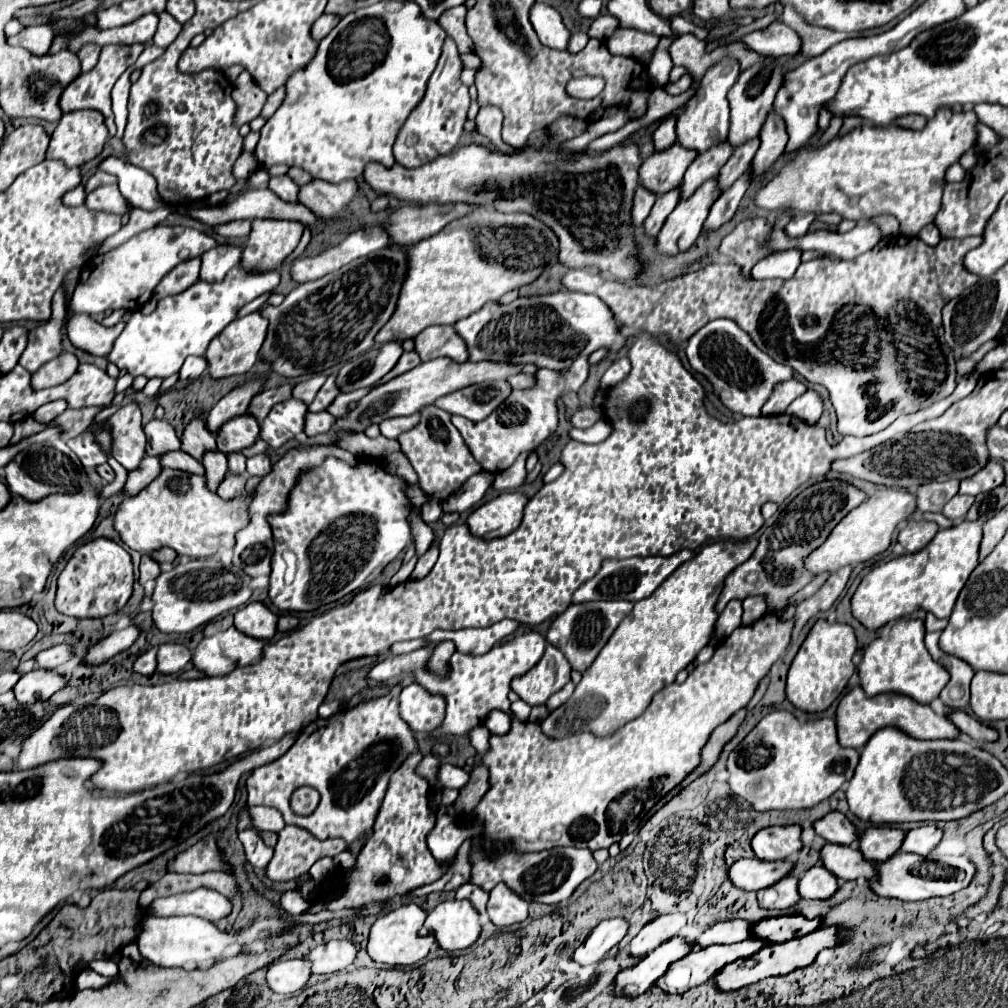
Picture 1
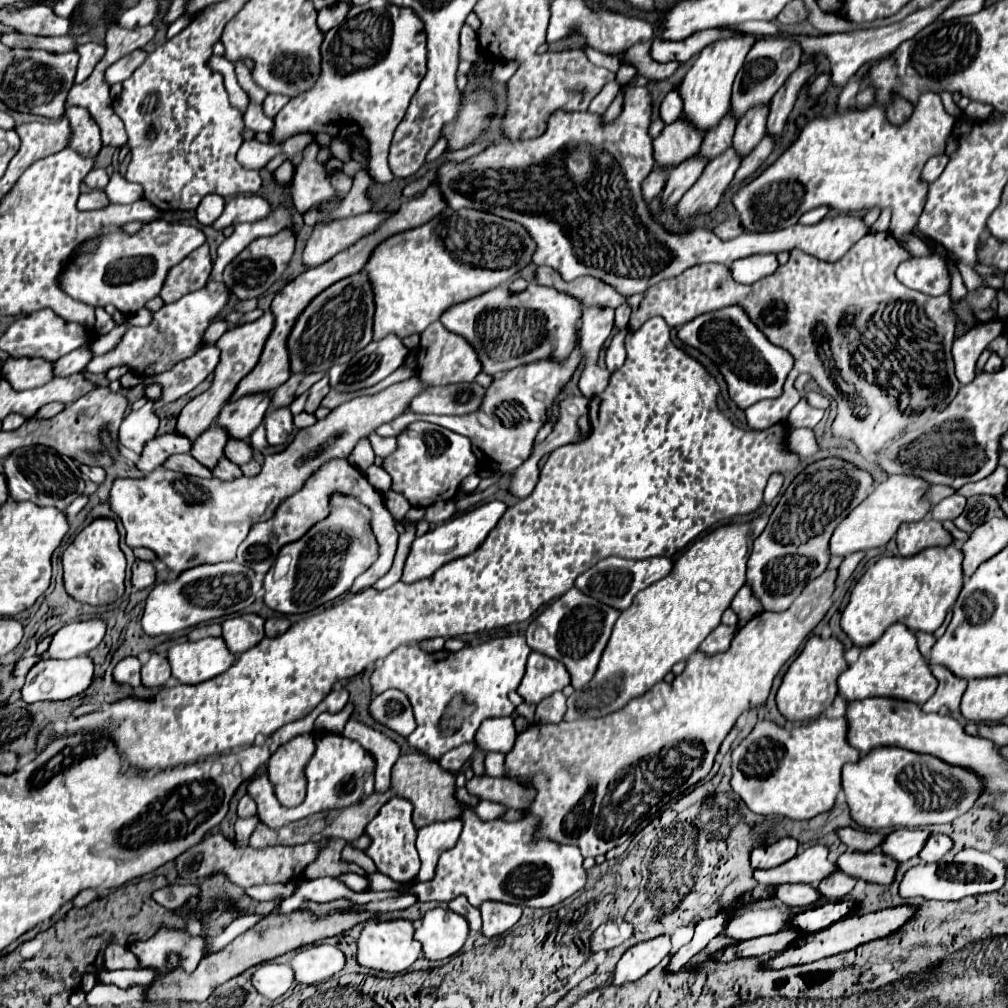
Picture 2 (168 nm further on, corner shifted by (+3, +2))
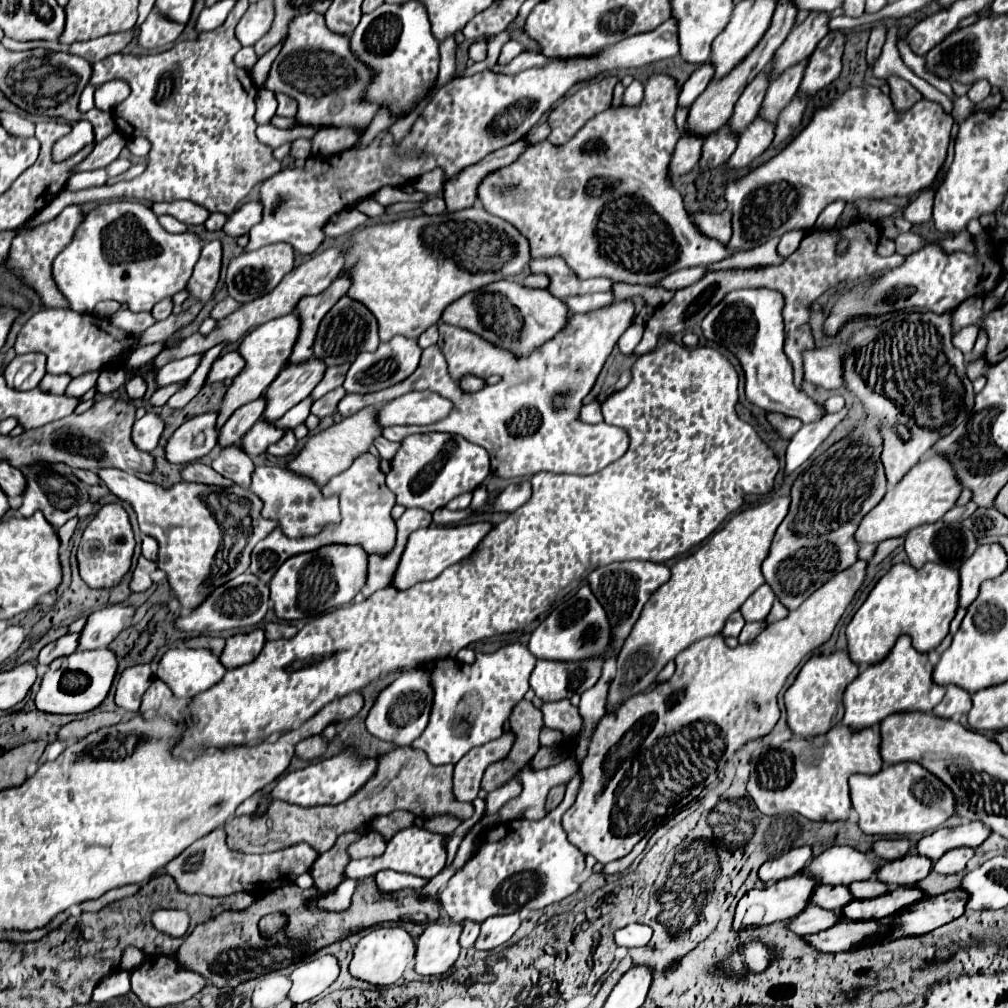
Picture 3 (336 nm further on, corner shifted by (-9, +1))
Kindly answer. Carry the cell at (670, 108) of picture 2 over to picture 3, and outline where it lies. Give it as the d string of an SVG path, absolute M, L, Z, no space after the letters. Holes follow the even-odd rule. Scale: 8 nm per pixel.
M705 63L705 65L701 65L693 71L693 75L685 81L683 91L679 95L679 105L681 107L689 107L707 89L709 81L713 79L713 71L715 71L715 67L711 63Z

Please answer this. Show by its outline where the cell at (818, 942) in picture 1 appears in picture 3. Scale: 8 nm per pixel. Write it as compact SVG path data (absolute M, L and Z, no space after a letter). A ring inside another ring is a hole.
M953 889L923 899L893 917L893 931L887 935L887 941L899 939L903 935L923 935L945 923L951 923L963 915L967 901L969 893L963 889Z

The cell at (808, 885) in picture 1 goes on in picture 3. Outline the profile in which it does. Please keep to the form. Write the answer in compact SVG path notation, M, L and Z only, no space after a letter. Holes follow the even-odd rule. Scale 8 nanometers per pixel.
M869 879L869 881L857 881L851 885L853 897L855 899L875 899L881 897L889 891L889 887L885 883L881 883L879 879Z

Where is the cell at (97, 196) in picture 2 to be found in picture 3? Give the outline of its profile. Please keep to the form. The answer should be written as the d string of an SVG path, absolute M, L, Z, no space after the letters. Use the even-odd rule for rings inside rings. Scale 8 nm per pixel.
M113 201L99 205L83 219L81 227L77 227L75 231L75 239L53 261L53 281L57 281L57 289L61 291L61 295L65 295L69 309L77 313L93 313L93 307L105 299L127 303L131 311L151 311L153 305L161 299L173 297L175 293L185 289L199 253L201 247L195 233L167 233L159 225L157 215L143 203Z

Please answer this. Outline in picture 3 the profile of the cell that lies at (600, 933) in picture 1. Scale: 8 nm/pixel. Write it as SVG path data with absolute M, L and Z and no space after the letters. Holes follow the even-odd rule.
M631 923L615 933L615 941L621 947L645 947L651 941L653 929L649 925Z

